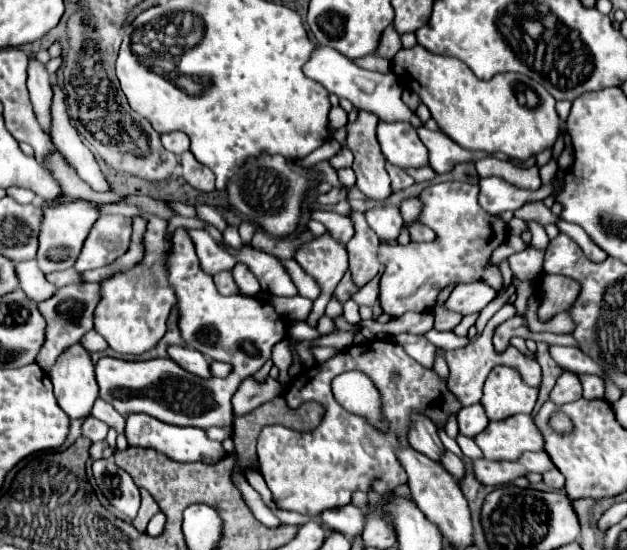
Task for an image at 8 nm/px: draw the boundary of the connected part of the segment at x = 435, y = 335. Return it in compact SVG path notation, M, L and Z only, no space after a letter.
M428 330L426 334L424 334L434 346L438 346L438 348L442 348L442 350L456 350L456 348L464 348L464 346L468 346L468 338L460 338L460 336L456 336L454 332L438 332L438 330Z

